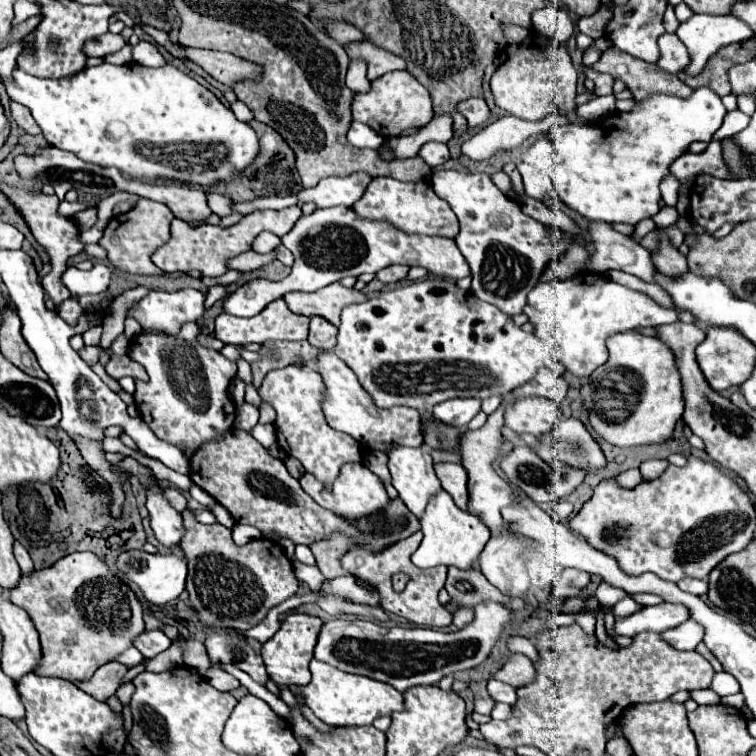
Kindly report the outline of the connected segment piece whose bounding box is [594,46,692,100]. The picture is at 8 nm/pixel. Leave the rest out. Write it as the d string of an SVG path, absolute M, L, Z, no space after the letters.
M614 46L602 54L594 70L624 80L624 84L634 92L634 98L638 100L650 92L668 92L672 96L690 96L692 92L692 88L682 84L678 76L662 70L658 64L638 60Z

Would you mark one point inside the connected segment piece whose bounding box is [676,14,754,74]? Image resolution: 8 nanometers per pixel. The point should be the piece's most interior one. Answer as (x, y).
(703, 35)

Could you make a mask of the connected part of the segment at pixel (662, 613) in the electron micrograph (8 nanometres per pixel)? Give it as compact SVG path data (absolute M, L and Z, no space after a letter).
M658 604L658 606L646 606L640 612L628 616L622 622L616 622L616 632L622 636L634 636L638 632L666 632L670 628L676 628L678 624L686 622L690 618L690 612L684 604Z

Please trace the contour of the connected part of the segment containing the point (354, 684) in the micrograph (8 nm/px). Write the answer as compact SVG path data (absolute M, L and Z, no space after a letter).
M318 660L310 662L310 672L312 672L310 684L308 686L292 686L292 690L304 694L306 706L328 726L364 726L364 724L372 724L374 718L378 718L378 716L390 716L392 712L402 710L402 694L398 690L390 688L388 684L380 684L378 680L368 680L366 676L346 674L346 672L332 668L330 664L322 664Z

